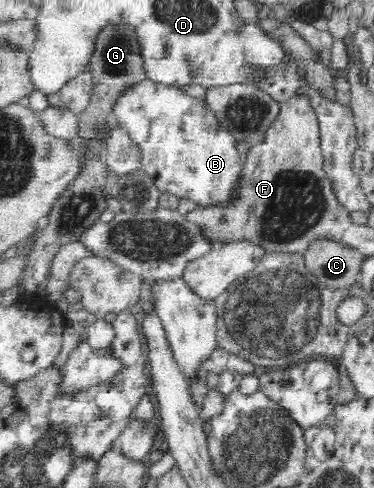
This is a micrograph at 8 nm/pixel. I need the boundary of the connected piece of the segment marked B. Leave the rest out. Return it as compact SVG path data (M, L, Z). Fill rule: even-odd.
M143 78L127 84L118 93L110 113L113 120L126 131L130 140L138 145L141 171L152 179L158 189L201 204L226 200L230 196L238 170L242 168L235 147L237 142L218 126L214 115L200 98L188 96L179 87L159 85Z

